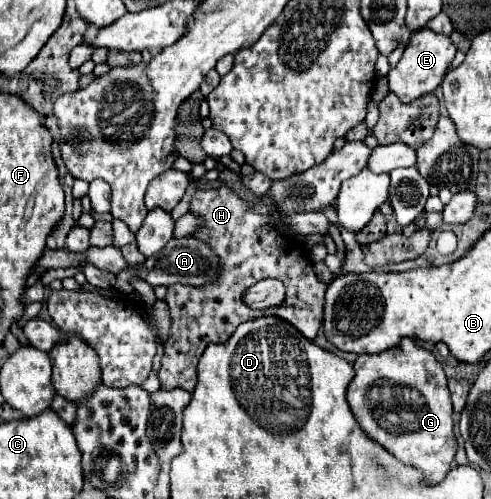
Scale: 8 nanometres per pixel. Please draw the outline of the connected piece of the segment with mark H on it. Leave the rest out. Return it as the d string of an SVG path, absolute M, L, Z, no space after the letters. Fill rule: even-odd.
M230 187L220 189L198 189L190 199L190 213L198 217L198 229L192 233L194 239L204 241L218 257L216 281L190 287L190 285L168 285L166 305L170 311L170 337L164 345L164 357L160 361L158 379L164 391L196 387L196 367L200 355L210 343L224 343L240 323L258 317L278 317L294 327L308 323L308 331L300 331L306 339L314 339L322 323L322 307L326 283L318 279L314 263L296 239L280 235L270 223L270 207L240 199ZM260 279L280 279L286 285L286 299L280 307L254 311L242 303L242 291L258 283Z

